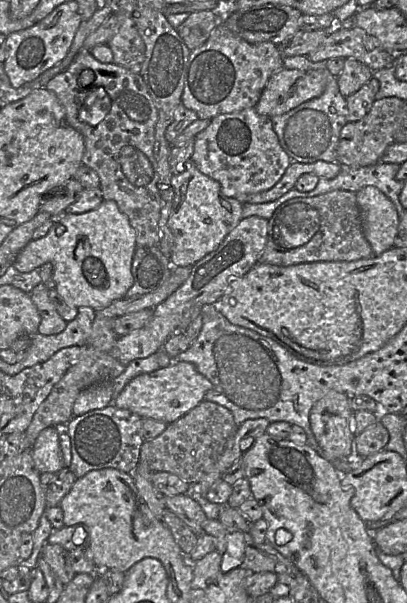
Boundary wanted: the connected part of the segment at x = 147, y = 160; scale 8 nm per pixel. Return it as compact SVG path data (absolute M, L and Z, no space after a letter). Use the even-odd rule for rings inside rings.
M81 49L67 69L55 75L45 88L56 94L65 109L67 123L83 136L85 151L82 164L93 169L98 174L103 200L115 201L119 210L128 217L130 225L136 232L137 246L159 246L159 218L162 199L158 188L157 162L153 152L158 110L142 76L115 63L102 63L90 51ZM98 88L103 88L107 93L111 101L111 107L100 123L90 125L80 120L79 110L87 96Z

